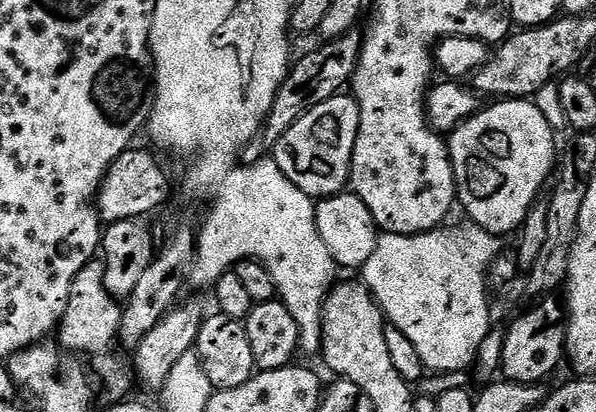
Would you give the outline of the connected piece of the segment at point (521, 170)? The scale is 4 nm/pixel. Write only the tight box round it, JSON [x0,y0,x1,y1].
[447,99,559,235]

